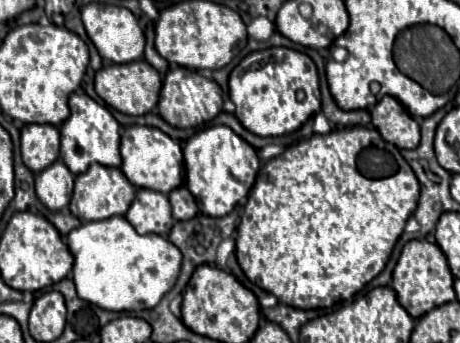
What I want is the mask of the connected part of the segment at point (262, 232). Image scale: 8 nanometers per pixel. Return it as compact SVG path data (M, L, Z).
M351 127L345 131L331 131L327 135L313 135L307 143L301 143L295 149L287 151L283 157L271 159L265 163L263 177L255 179L255 185L249 193L249 201L245 205L245 215L241 217L241 223L237 227L235 255L247 279L257 287L265 289L267 293L275 295L279 303L285 303L297 309L327 309L327 307L333 307L335 303L343 303L351 299L357 291L361 291L373 277L377 277L385 269L385 263L397 239L401 237L407 219L417 207L417 199L419 199L419 181L415 173L411 171L409 163L403 159L399 149L383 141L375 127Z

